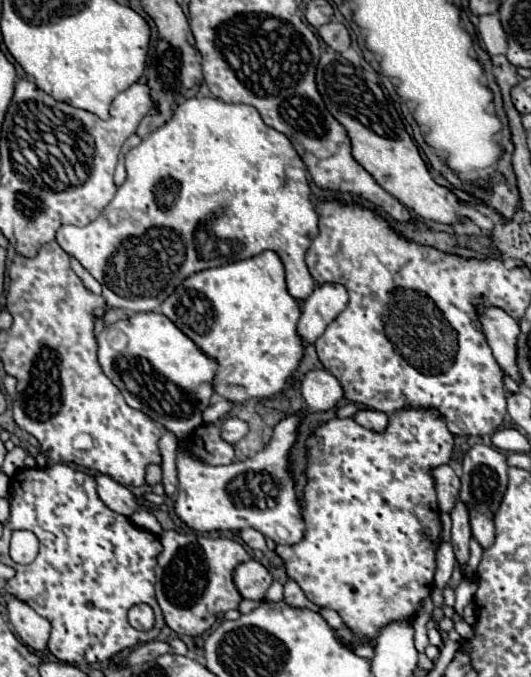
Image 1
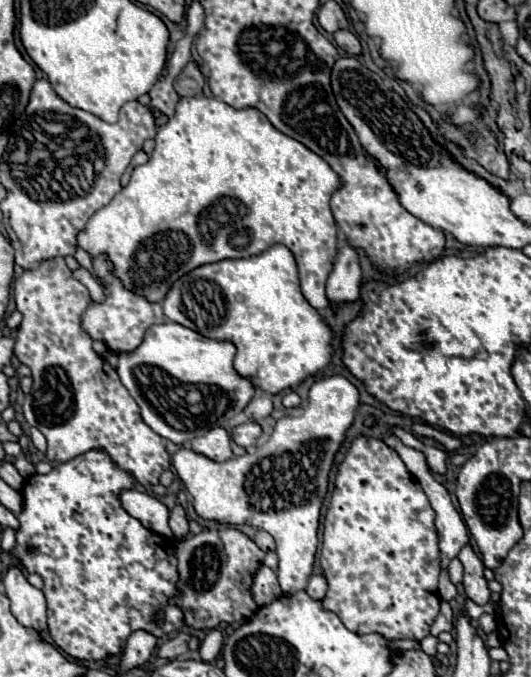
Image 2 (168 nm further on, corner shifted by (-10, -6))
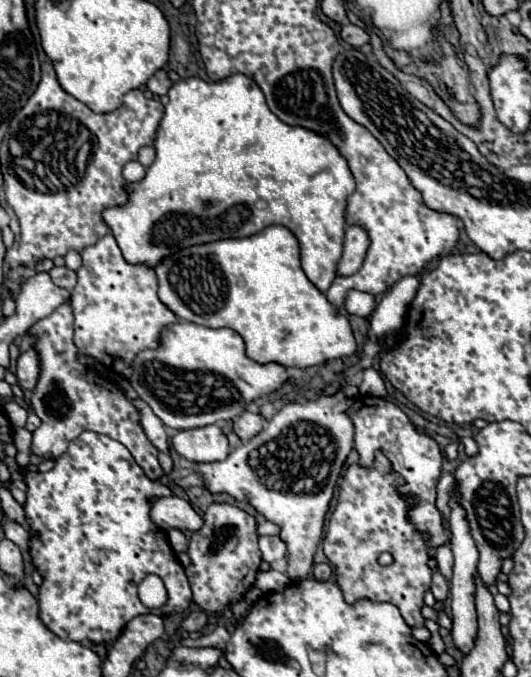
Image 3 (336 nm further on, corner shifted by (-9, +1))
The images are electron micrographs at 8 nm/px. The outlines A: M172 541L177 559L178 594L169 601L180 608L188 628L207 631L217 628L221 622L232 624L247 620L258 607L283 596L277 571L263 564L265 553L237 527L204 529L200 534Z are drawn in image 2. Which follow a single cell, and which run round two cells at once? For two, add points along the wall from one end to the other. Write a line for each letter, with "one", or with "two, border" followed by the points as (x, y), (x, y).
A: two, border (262, 563), (253, 573), (250, 587), (251, 596), (259, 606)

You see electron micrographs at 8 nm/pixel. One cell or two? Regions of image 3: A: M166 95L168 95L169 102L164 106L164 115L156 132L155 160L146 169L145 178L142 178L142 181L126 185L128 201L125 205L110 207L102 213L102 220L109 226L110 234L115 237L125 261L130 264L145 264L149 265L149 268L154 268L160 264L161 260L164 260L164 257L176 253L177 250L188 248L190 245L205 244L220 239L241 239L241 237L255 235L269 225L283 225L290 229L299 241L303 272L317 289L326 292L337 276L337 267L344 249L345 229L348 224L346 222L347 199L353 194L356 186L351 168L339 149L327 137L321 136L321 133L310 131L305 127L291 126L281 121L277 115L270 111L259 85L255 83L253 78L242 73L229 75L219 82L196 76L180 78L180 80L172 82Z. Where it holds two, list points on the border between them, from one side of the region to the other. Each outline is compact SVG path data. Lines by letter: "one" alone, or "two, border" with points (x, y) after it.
A: one

